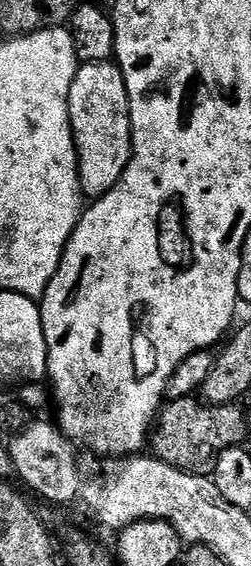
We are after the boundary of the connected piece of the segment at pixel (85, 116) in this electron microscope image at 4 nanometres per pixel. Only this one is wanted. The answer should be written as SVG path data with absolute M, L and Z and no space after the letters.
M113 61L80 66L69 92L69 118L77 148L77 166L82 194L96 199L119 183L133 154L133 128L127 83L121 66Z

